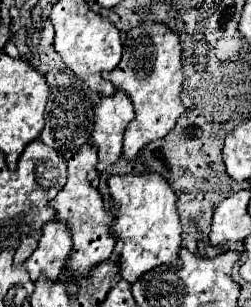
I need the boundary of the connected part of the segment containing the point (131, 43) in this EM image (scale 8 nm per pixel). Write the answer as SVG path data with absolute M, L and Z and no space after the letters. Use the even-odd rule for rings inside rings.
M142 22L130 32L124 32L122 38L124 38L122 60L112 72L104 72L104 80L112 82L116 90L126 92L126 96L134 104L136 118L126 128L124 154L122 154L126 160L134 162L138 152L146 144L164 138L176 126L176 120L184 112L184 106L180 102L182 80L184 80L180 64L182 46L178 34L168 30L164 24L154 24L154 22Z

